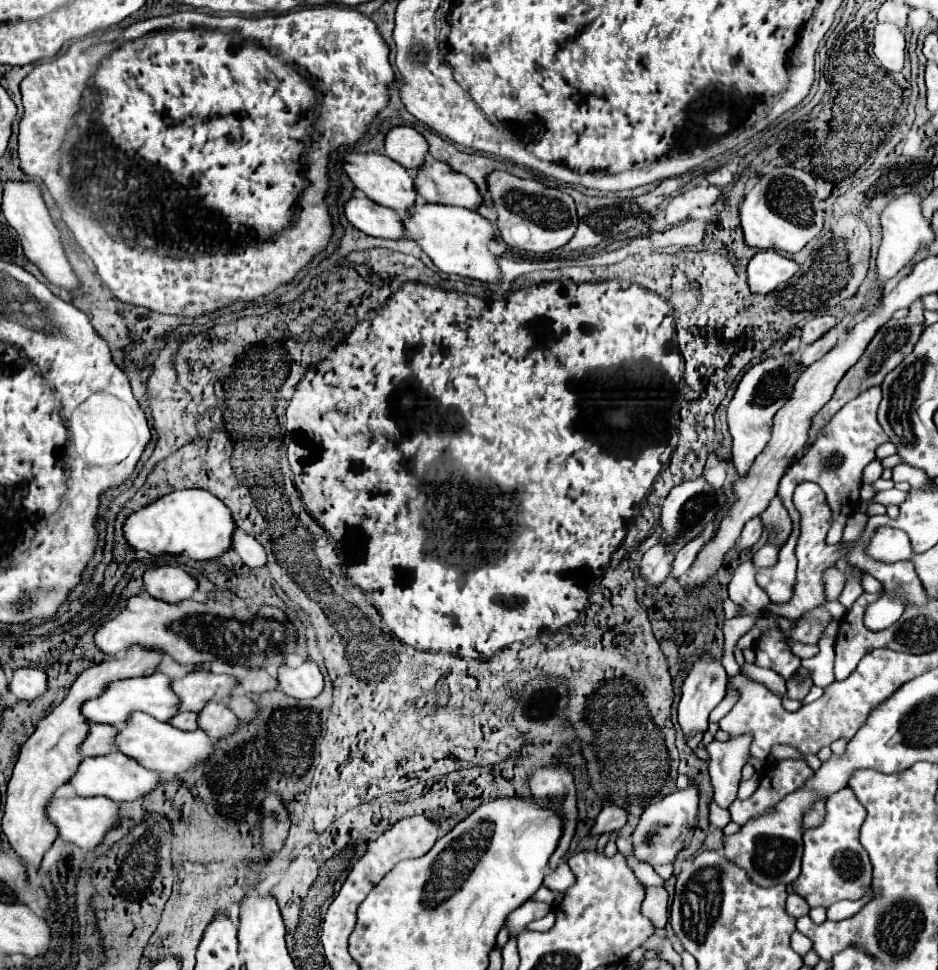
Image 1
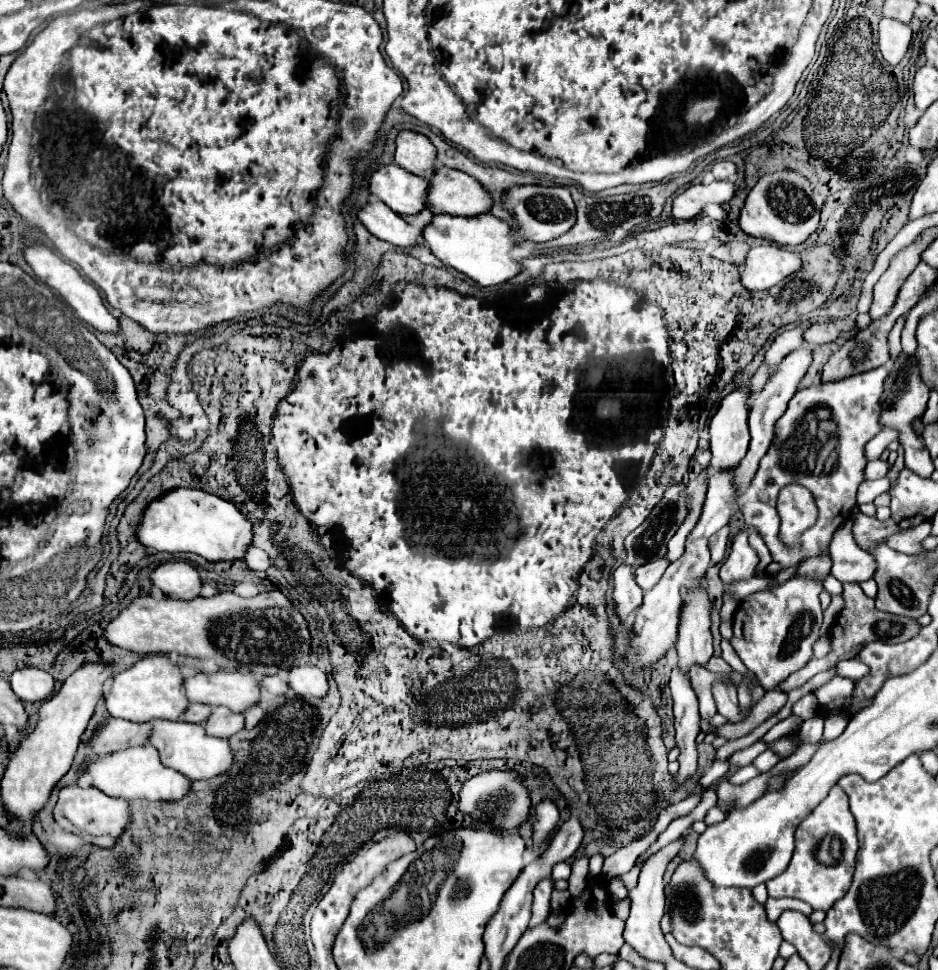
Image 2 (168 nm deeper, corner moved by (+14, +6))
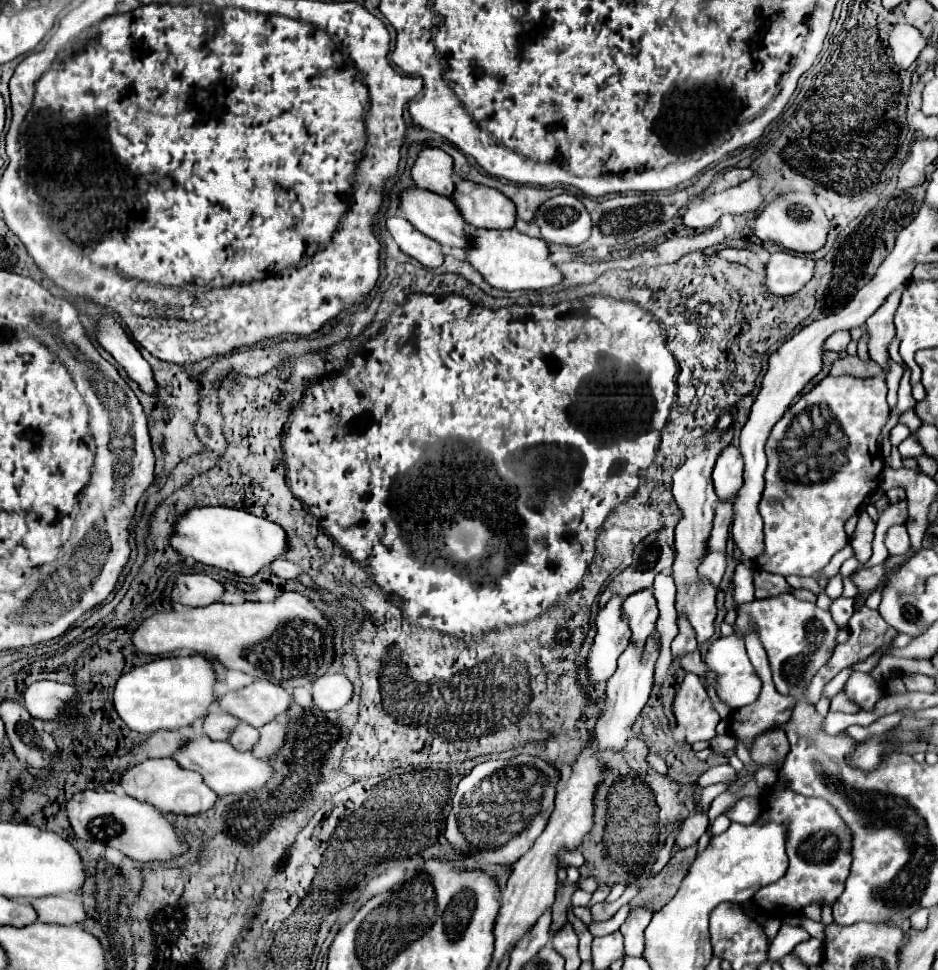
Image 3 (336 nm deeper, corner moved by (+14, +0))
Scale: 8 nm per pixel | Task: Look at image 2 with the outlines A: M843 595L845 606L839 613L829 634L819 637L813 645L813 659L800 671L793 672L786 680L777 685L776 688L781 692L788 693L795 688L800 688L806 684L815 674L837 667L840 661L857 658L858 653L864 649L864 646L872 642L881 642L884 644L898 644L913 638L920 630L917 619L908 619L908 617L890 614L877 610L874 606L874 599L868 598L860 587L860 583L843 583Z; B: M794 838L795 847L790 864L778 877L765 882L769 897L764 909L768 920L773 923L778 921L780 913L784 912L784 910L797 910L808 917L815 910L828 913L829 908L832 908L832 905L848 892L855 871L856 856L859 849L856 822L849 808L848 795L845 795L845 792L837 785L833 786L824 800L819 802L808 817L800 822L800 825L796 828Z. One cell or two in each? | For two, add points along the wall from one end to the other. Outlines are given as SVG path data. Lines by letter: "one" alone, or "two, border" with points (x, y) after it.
A: two, border (829, 634), (830, 650), (821, 657), (813, 658)
B: two, border (768, 897), (796, 898), (805, 901), (813, 910)

